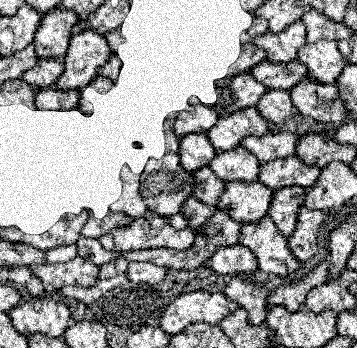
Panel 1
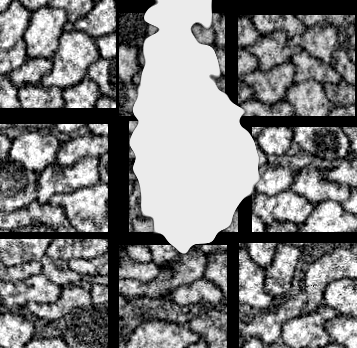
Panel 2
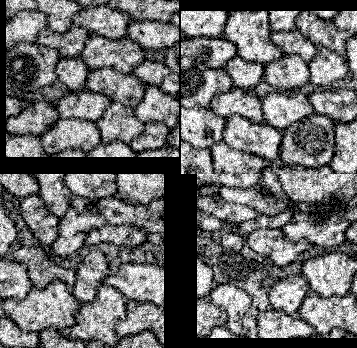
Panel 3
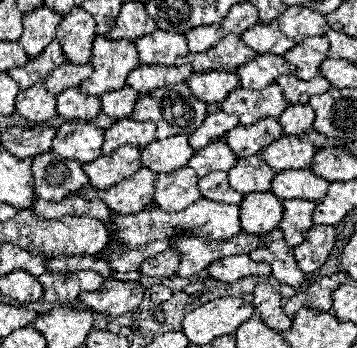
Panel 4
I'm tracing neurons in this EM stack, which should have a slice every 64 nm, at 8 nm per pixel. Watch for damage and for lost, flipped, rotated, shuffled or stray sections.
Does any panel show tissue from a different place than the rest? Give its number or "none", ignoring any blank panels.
none

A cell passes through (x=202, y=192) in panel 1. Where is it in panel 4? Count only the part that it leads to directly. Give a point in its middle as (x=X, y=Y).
(x=215, y=187)

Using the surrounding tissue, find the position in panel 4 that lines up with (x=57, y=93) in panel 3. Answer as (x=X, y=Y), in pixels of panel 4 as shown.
(x=313, y=141)

